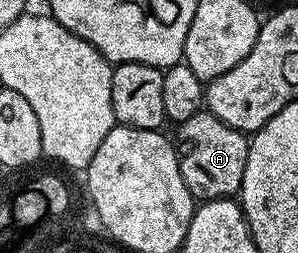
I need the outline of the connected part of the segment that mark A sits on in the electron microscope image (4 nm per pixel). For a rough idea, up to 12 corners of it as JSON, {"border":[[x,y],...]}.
{"border":[[203,108],[177,127],[199,203],[242,189],[250,138]]}

